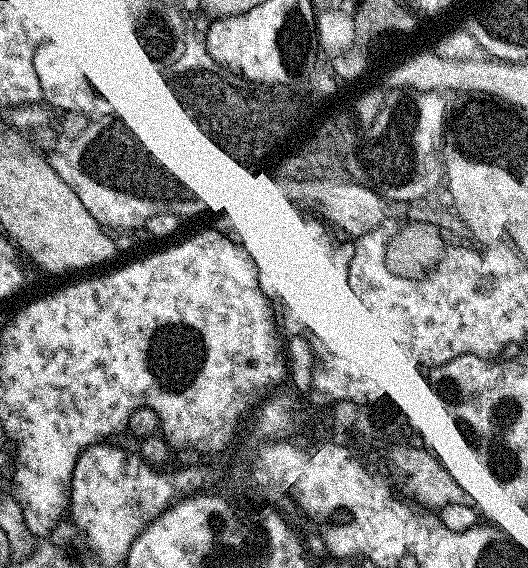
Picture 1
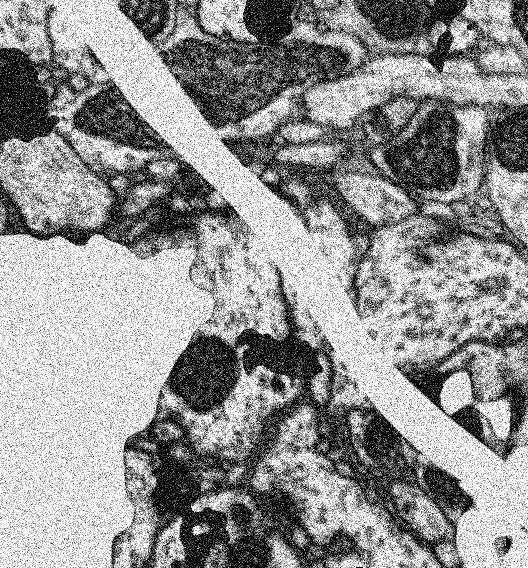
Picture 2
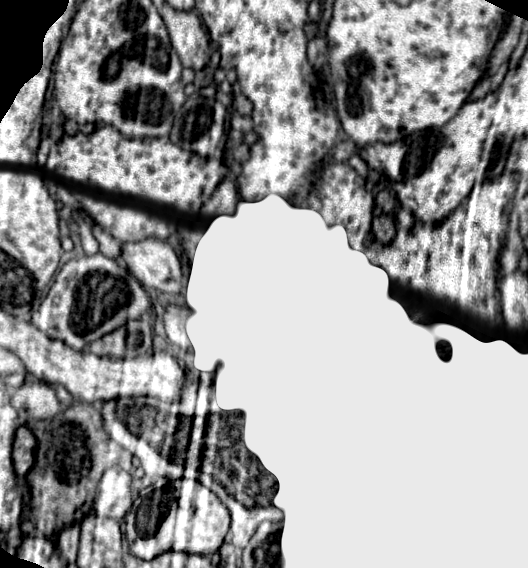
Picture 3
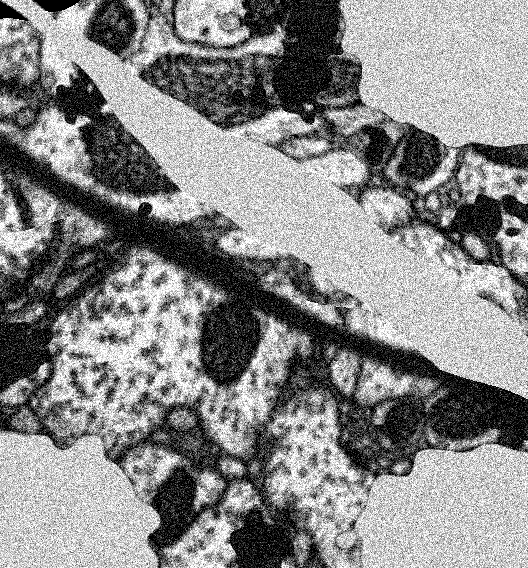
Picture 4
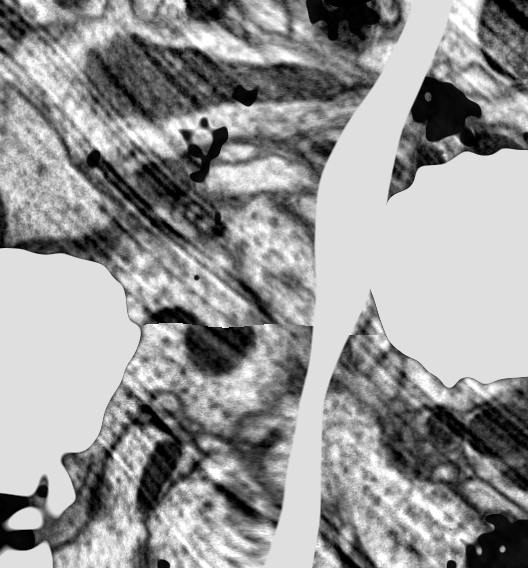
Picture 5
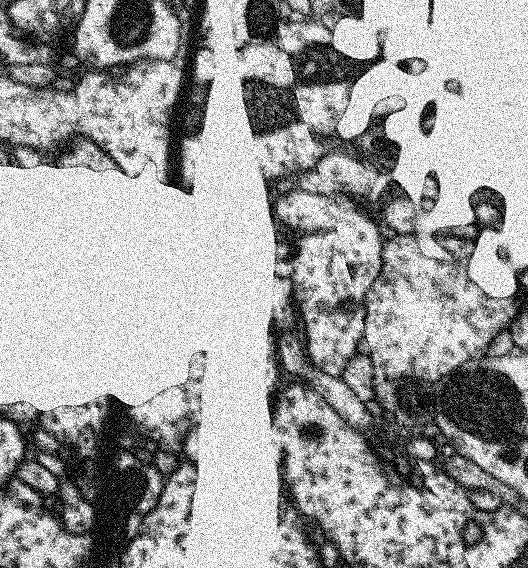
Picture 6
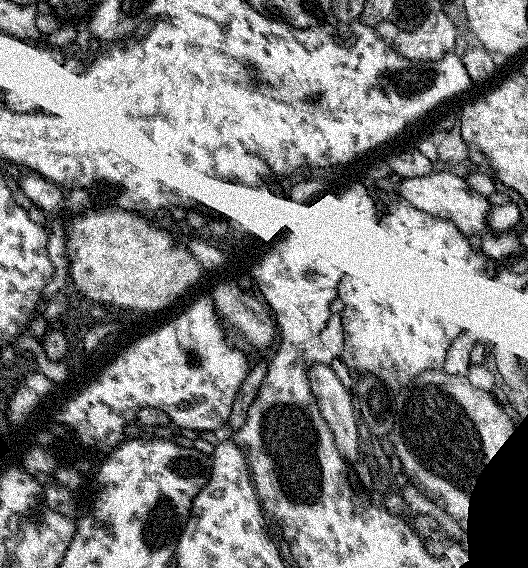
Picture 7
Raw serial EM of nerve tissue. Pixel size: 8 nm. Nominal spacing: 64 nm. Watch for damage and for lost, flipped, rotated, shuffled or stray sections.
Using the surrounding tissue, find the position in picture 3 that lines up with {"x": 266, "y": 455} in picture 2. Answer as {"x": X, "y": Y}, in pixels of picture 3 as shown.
{"x": 315, "y": 156}

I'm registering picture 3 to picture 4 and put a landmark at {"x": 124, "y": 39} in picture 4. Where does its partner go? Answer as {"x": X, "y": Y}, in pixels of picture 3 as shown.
{"x": 271, "y": 546}

